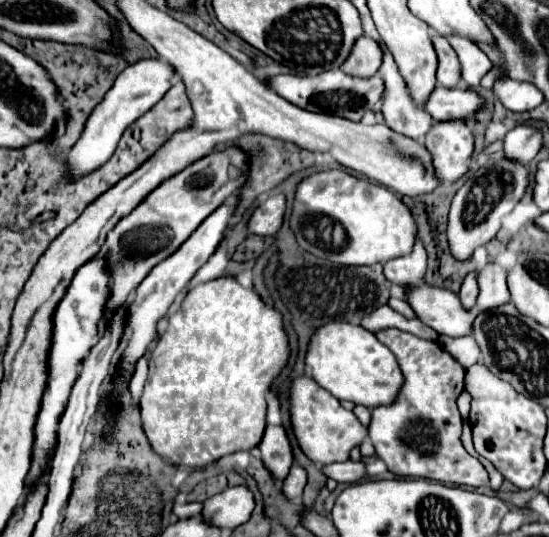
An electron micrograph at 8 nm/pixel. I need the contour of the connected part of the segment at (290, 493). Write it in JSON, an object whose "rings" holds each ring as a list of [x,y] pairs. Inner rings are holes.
{"rings":[[[293,462],[291,472],[289,472],[287,480],[283,482],[283,484],[285,484],[285,486],[283,486],[283,494],[285,494],[289,500],[297,500],[297,498],[301,498],[305,482],[307,482],[307,472],[305,472],[305,468],[299,466],[297,462]]]}

